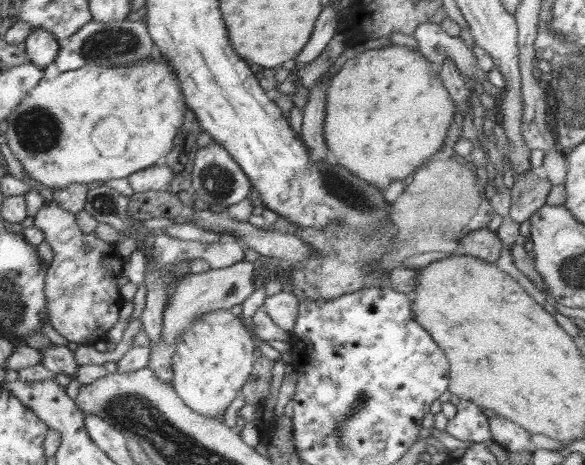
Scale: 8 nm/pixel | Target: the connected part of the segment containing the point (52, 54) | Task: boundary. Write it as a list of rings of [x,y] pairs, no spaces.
[[[38,28],[32,29],[30,35],[27,35],[23,50],[30,62],[45,70],[51,63],[54,63],[59,46],[60,41],[56,40],[54,35],[47,30]]]

